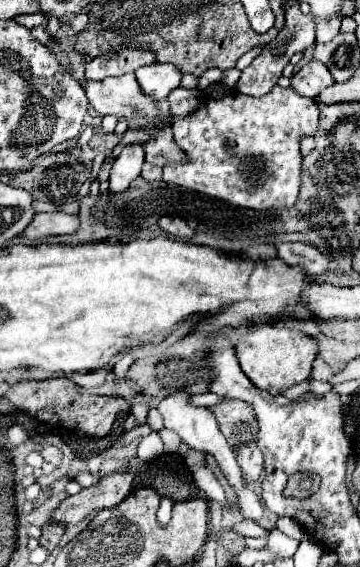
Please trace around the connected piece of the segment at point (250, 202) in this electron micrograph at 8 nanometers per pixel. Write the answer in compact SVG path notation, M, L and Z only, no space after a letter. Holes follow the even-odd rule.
M274 85L272 91L264 97L246 97L242 93L230 93L224 99L206 99L200 103L198 111L190 117L174 117L172 131L176 143L190 157L188 163L170 163L164 167L164 181L198 191L212 199L224 201L232 207L268 211L268 209L286 209L292 207L300 191L300 139L304 135L314 135L318 129L318 103L314 99L296 93L292 87L284 89ZM230 139L230 149L226 141Z

